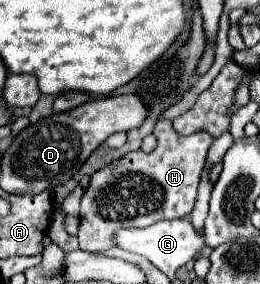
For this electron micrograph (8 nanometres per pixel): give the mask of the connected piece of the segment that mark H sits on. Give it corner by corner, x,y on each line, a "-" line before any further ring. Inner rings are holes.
165,119
155,125
153,135
157,137
155,151
131,151
91,175
91,185
81,199
79,247
83,251
101,253
117,247
115,233
121,227
149,227
161,219
185,217
193,209
199,175
213,137
209,133
181,137

